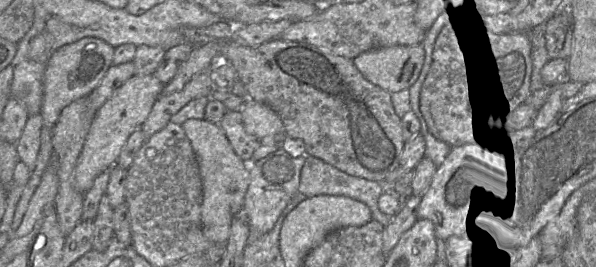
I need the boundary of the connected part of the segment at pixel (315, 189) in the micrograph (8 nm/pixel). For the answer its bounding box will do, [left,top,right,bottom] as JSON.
[298,155,392,227]

